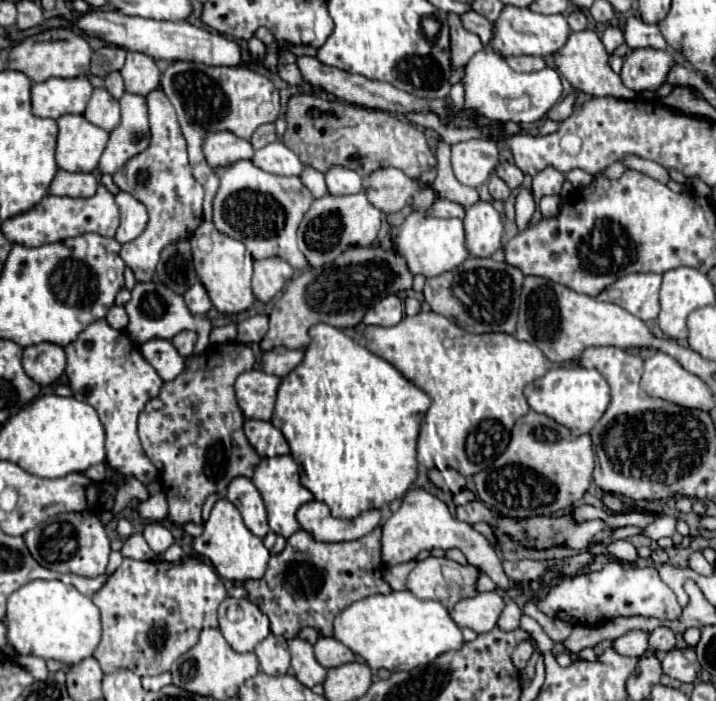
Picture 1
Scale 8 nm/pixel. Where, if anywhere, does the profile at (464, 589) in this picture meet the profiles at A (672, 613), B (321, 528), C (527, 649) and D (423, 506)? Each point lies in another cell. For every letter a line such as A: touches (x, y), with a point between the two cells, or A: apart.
A: apart
B: apart
C: apart
D: touches (475, 565)

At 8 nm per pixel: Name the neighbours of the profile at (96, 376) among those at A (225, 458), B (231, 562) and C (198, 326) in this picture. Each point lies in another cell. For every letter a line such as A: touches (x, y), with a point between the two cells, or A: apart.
A: touches (139, 436)
B: apart
C: touches (131, 337)

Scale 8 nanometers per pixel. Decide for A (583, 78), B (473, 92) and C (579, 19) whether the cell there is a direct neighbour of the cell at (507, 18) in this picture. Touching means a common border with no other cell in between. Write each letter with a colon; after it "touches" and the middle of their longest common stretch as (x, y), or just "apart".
A: touches (563, 46)
B: touches (497, 52)
C: touches (568, 22)

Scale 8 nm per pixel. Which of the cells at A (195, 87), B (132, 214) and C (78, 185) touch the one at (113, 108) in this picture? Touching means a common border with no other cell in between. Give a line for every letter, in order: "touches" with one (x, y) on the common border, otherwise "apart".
A: apart
B: apart
C: apart

